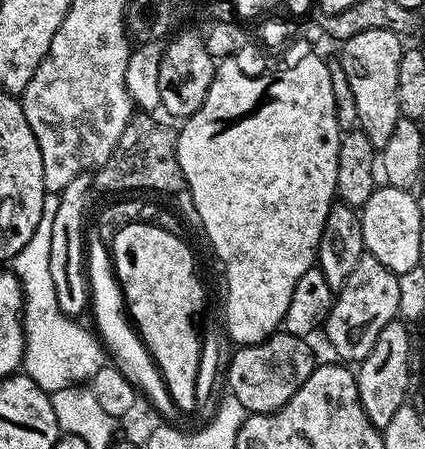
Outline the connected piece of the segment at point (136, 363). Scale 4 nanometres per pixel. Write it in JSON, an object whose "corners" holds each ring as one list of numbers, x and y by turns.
{"corners":[[96,229,89,230,86,235,86,274,89,278,90,307,96,321,95,330,107,349,107,352,118,359,123,365,129,379,153,404,161,416,172,421,178,415,176,403,169,395,168,387,160,375,155,359,145,346,144,340,140,338,139,332,130,322,124,302,123,291,116,279,115,268,111,263,111,254,107,244,103,242]]}

